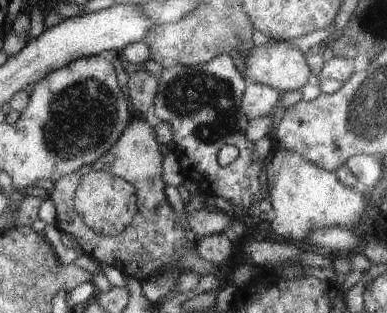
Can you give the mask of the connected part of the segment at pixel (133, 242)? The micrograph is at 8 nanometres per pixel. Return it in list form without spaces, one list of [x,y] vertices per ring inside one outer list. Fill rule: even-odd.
[[[132,116],[130,121],[128,121],[128,125],[126,125],[126,129],[124,129],[122,135],[118,137],[118,141],[115,141],[113,145],[108,148],[106,153],[103,153],[89,166],[82,166],[75,172],[66,174],[53,182],[53,187],[48,194],[55,209],[55,227],[62,234],[74,236],[75,242],[78,243],[80,249],[92,260],[100,263],[100,265],[112,265],[118,269],[121,274],[132,277],[140,283],[146,281],[146,279],[150,279],[150,277],[156,274],[164,273],[164,271],[172,271],[172,269],[176,269],[179,274],[184,273],[184,271],[194,271],[199,277],[212,274],[219,269],[221,271],[223,265],[220,266],[216,263],[210,263],[210,261],[204,261],[204,259],[200,259],[200,257],[196,255],[196,240],[184,227],[185,221],[182,219],[182,212],[175,212],[167,204],[163,193],[165,185],[161,179],[163,156],[160,154],[160,151],[158,151],[158,145],[154,138],[152,125],[142,116]],[[98,170],[111,173],[123,181],[126,181],[126,183],[130,183],[132,189],[134,189],[134,197],[136,197],[136,215],[134,215],[131,223],[127,227],[124,227],[124,230],[120,231],[118,235],[107,236],[106,238],[88,229],[88,227],[82,223],[80,217],[76,215],[72,207],[73,193],[78,185],[79,179],[88,172],[97,172]]]

